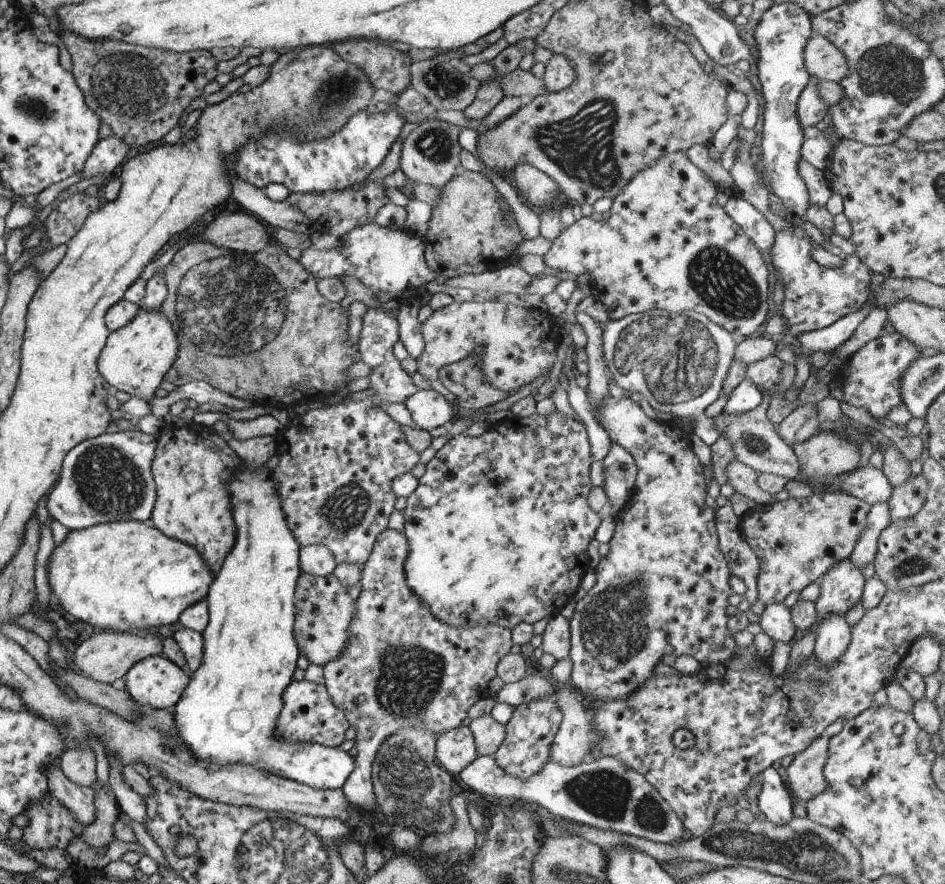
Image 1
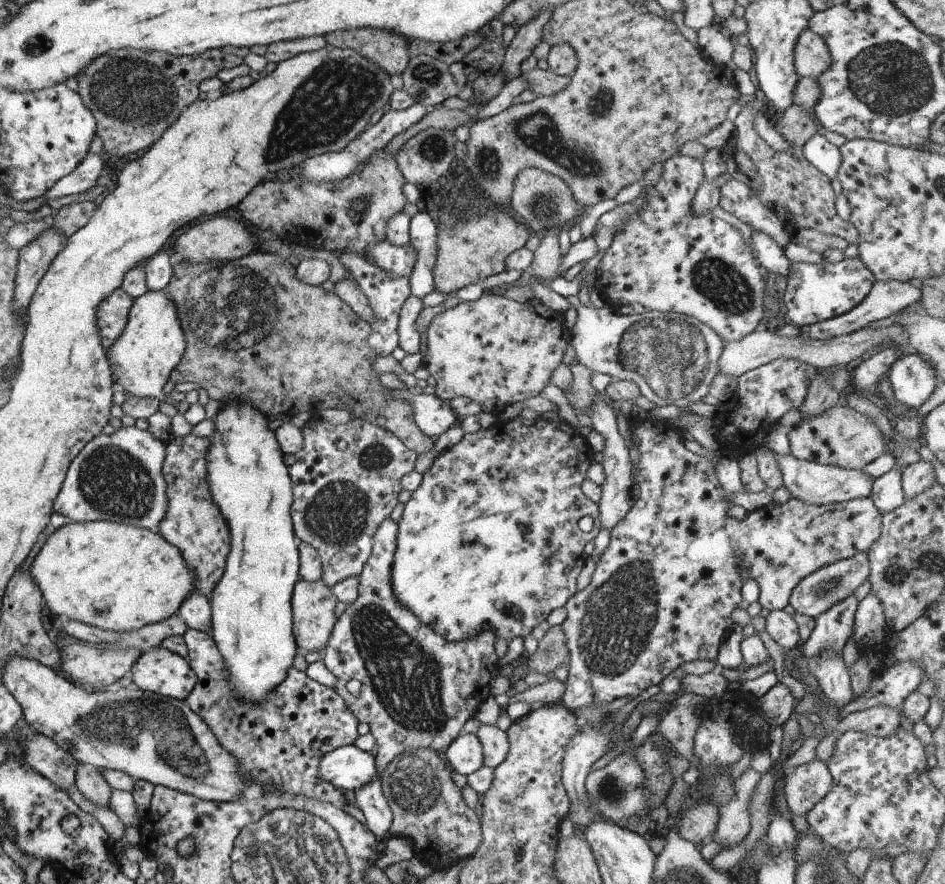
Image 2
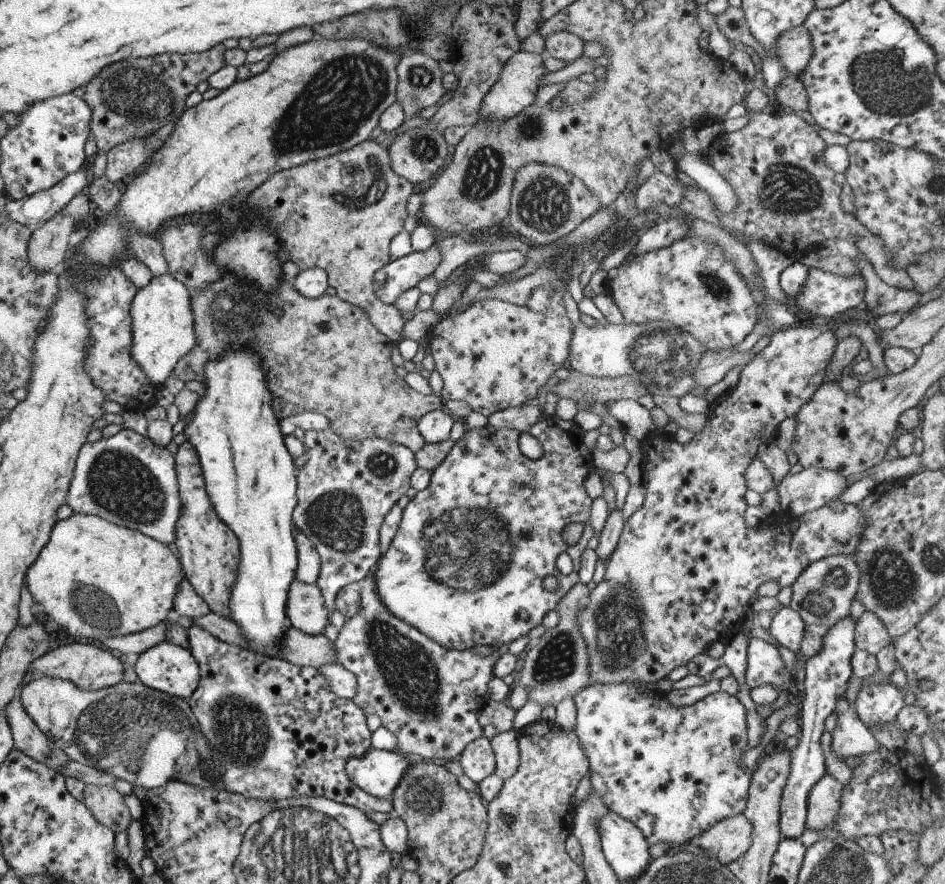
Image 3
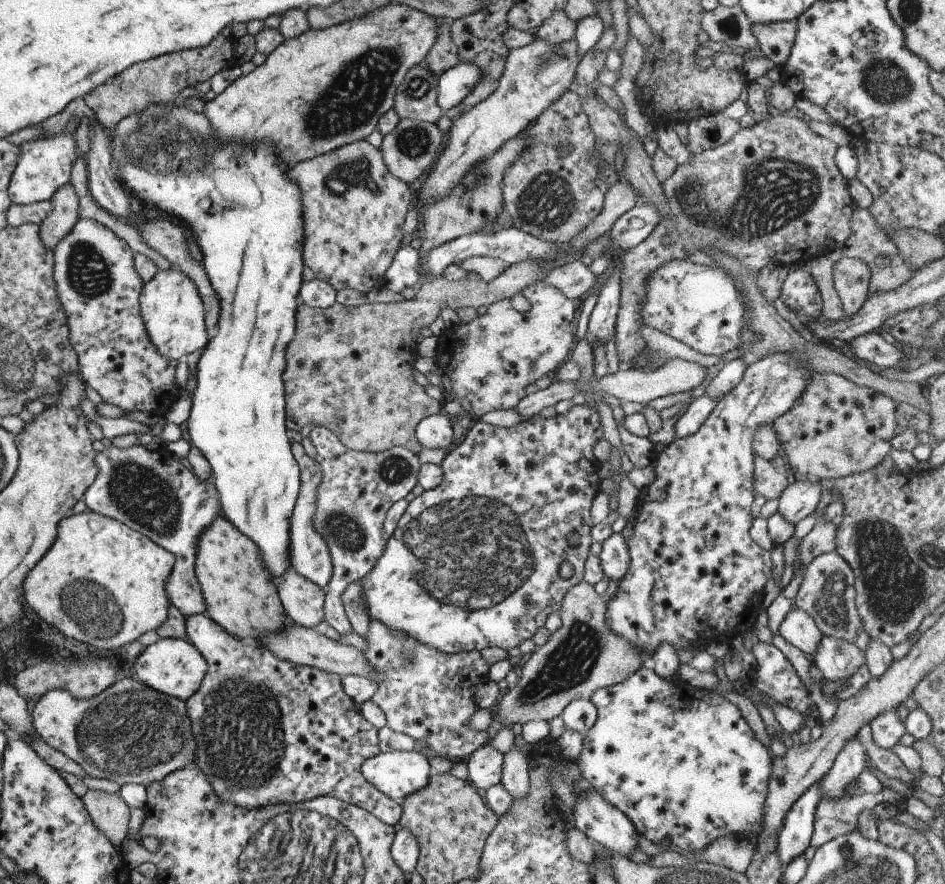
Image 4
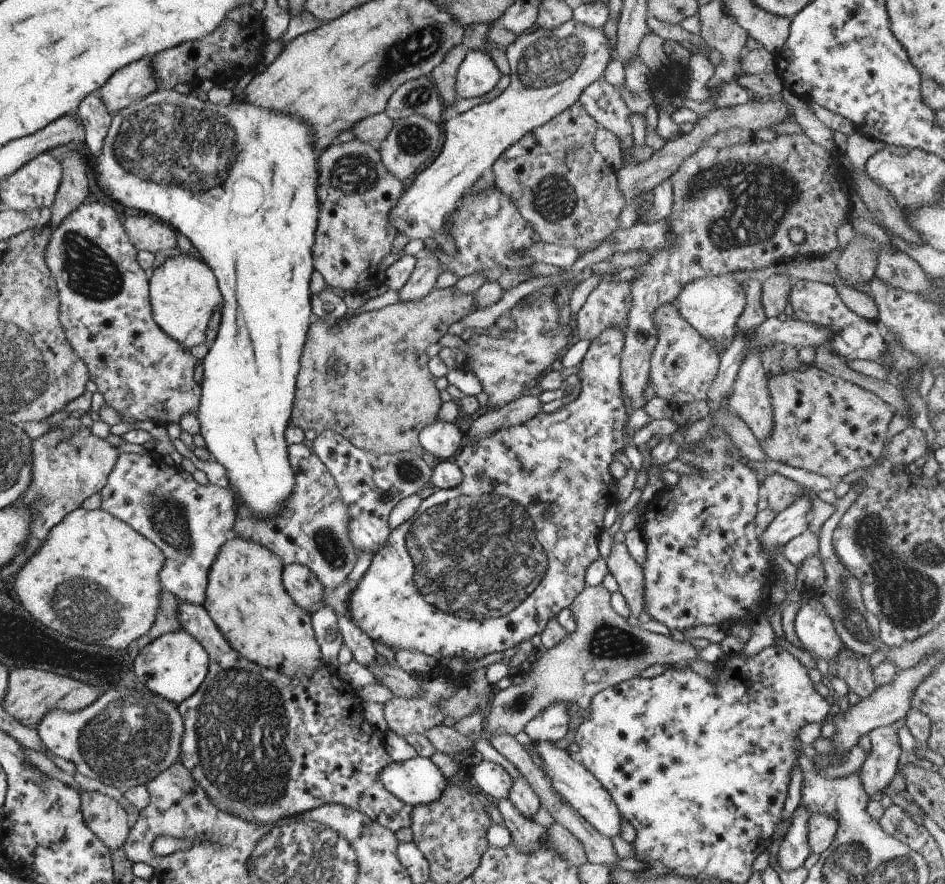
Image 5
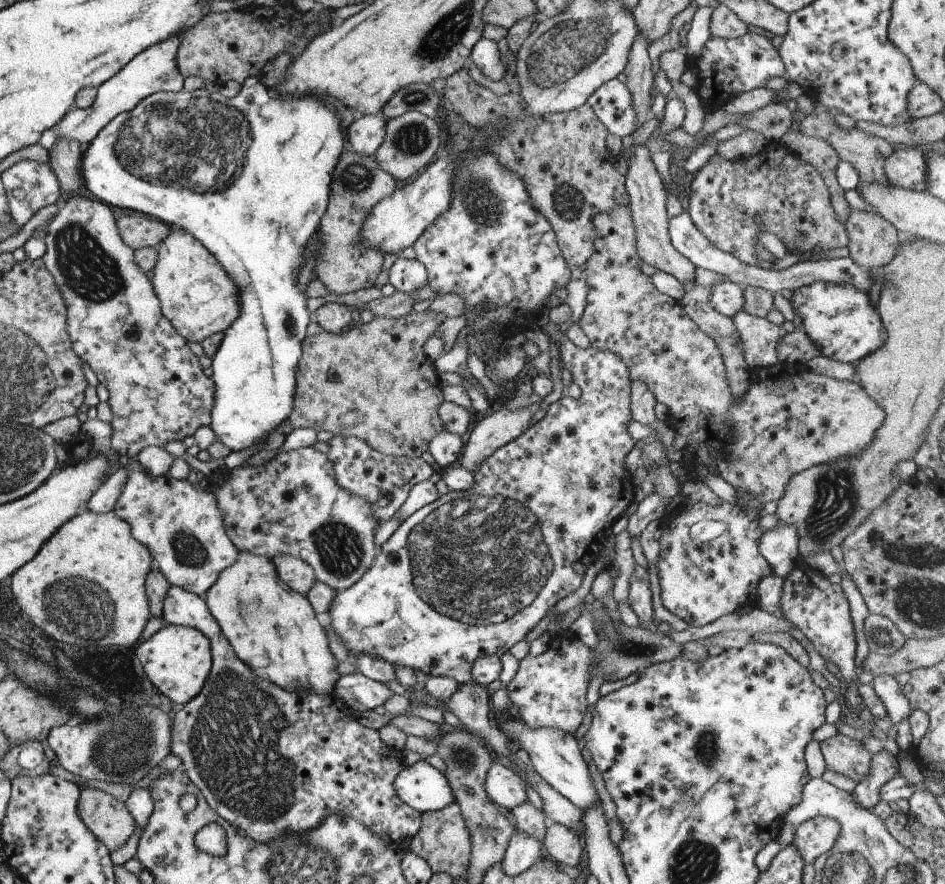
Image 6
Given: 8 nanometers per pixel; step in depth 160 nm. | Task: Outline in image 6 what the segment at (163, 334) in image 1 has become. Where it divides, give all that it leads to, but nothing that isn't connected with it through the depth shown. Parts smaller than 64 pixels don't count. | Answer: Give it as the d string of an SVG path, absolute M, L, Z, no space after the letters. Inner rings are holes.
M170 228L157 250L150 284L161 314L173 326L177 335L187 343L200 344L211 334L227 330L239 312L237 288L227 278L217 260L191 234L179 228Z

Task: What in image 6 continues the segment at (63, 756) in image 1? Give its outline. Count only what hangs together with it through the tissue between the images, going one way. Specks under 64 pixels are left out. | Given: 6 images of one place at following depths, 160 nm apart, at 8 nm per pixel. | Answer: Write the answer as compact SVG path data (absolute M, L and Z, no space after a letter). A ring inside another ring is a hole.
M93 788L80 791L77 816L108 852L123 847L135 828L133 818L123 803Z

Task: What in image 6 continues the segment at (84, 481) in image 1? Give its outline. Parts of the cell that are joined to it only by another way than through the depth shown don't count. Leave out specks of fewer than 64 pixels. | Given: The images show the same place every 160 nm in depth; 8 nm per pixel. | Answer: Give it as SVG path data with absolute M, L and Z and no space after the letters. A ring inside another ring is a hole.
M126 459L122 465L127 468L127 480L119 492L112 512L129 526L131 536L149 550L152 561L169 586L177 586L204 600L211 584L217 580L223 568L235 562L238 552L225 535L223 518L217 508L215 496L209 490L193 488L187 480L175 480L167 473L157 478L149 478L138 461Z

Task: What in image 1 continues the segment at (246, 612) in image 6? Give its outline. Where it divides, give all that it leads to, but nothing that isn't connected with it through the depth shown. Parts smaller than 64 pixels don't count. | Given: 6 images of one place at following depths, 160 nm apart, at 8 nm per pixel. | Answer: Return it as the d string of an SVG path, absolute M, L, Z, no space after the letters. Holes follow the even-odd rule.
M161 427L156 437L155 456L151 461L150 471L156 488L156 497L148 523L167 538L172 538L192 546L205 561L206 567L215 576L221 568L223 559L231 550L235 538L235 525L230 511L226 482L228 476L245 464L234 450L211 429L211 427L177 428Z

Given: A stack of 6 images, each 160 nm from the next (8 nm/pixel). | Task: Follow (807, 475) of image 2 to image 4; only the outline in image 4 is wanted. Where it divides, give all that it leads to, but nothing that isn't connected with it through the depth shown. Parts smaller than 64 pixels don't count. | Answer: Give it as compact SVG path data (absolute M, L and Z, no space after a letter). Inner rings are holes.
M804 478L803 482L794 481L780 494L776 512L785 522L797 524L799 520L815 510L822 490L819 480L813 478Z

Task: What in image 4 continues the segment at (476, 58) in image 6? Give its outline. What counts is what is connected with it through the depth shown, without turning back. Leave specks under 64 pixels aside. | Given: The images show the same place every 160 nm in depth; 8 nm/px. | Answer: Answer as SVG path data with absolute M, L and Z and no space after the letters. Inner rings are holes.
M458 62L437 76L436 101L441 110L453 108L472 91L479 82L480 68L472 62Z

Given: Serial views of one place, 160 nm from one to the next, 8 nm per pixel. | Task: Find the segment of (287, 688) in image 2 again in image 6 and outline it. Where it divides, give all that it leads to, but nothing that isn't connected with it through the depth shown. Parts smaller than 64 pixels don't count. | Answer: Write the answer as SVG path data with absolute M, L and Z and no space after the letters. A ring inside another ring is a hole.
M169 586L161 611L164 624L197 630L209 640L209 674L197 696L183 704L173 718L170 752L179 758L180 768L201 792L210 810L255 842L269 842L274 833L300 834L313 830L329 814L345 814L361 822L393 848L401 849L403 838L417 834L421 813L401 802L393 788L397 772L404 768L401 751L381 742L376 730L359 725L356 712L334 694L286 692L255 676L235 657L199 596Z

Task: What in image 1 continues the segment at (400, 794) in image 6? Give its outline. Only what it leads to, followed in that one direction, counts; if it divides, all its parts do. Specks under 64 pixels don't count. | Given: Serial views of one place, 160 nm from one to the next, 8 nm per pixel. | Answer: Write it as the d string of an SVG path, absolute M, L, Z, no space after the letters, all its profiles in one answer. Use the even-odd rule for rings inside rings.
M264 464L258 467L245 465L242 469L233 471L228 476L226 484L226 491L230 498L230 511L235 525L235 538L231 550L223 559L221 568L213 576L204 598L207 605L208 621L205 625L205 630L201 633L202 659L200 665L195 672L189 674L189 684L181 693L180 699L170 710L173 713L179 736L182 738L182 743L187 745L188 749L196 756L196 759L201 759L208 763L217 763L218 765L243 763L253 765L262 771L267 771L268 773L310 786L314 789L340 789L345 780L347 780L349 773L354 769L354 758L350 753L345 752L339 747L324 747L319 743L306 742L290 745L288 742L276 737L276 722L282 705L281 695L283 689L292 679L293 671L296 669L295 661L300 656L292 635L292 626L294 623L294 588L297 577L301 573L298 565L298 548L300 546L286 525L285 517L281 510L280 498L278 497L275 485L272 483L271 471L268 472Z

